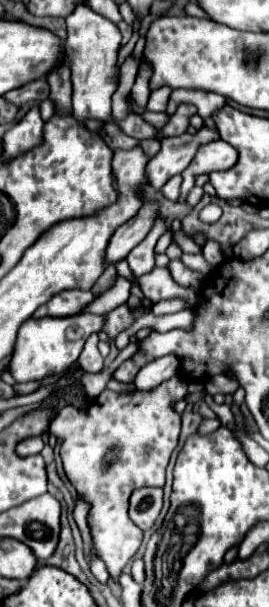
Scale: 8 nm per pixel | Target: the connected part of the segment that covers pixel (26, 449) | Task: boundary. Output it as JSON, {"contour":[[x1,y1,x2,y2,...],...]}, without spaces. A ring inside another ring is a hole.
{"contour":[[26,438,16,446,16,453,21,457,39,454,44,445,40,438]]}

